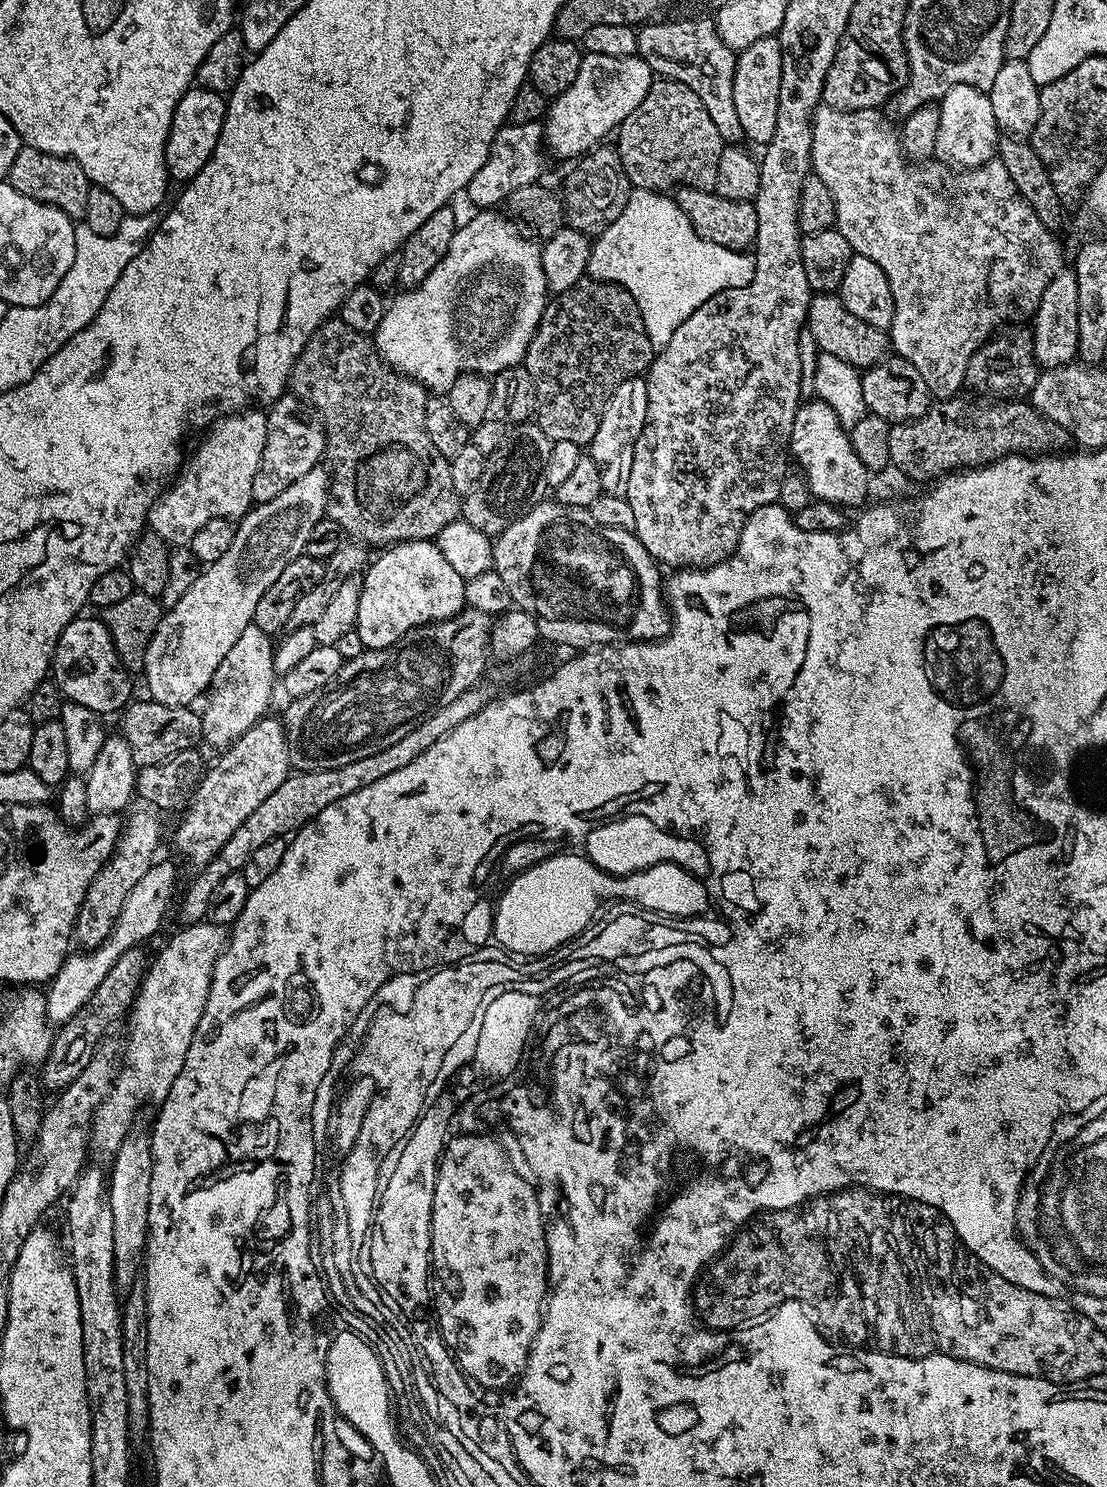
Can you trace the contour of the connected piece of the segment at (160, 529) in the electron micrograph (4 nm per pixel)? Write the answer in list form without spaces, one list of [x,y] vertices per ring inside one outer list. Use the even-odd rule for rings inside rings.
[[[245,410],[243,412],[234,412],[227,416],[221,416],[215,420],[211,428],[203,433],[204,441],[197,446],[196,449],[191,449],[190,455],[185,459],[178,475],[171,481],[172,489],[161,491],[156,498],[156,503],[148,511],[147,527],[151,531],[164,540],[168,546],[188,546],[191,545],[194,534],[198,534],[198,530],[202,530],[202,526],[206,526],[206,522],[211,522],[214,518],[226,518],[227,520],[235,521],[237,518],[242,518],[253,507],[254,501],[252,491],[254,490],[254,474],[258,474],[258,462],[262,462],[262,446],[266,446],[266,430],[268,429],[268,417],[260,410]]]

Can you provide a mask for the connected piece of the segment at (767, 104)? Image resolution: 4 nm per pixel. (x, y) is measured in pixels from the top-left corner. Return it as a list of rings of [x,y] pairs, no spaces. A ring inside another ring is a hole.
[[[776,36],[758,38],[750,46],[739,49],[734,70],[734,106],[738,109],[738,122],[742,122],[744,140],[753,140],[757,146],[763,146],[774,138],[774,126],[778,126],[778,90],[782,86],[782,50]]]

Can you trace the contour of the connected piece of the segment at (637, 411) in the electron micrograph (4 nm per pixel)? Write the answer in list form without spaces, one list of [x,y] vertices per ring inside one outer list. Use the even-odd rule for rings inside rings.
[[[646,379],[624,380],[604,403],[602,418],[598,422],[598,434],[594,434],[590,445],[590,455],[594,466],[598,468],[598,478],[602,480],[602,493],[610,496],[628,495],[630,466],[634,466],[634,446],[644,429],[646,422]]]

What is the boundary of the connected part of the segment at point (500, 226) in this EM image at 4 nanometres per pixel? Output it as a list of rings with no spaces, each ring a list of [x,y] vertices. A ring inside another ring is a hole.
[[[480,210],[473,220],[465,224],[463,221],[442,262],[426,274],[421,284],[401,291],[401,296],[385,307],[382,322],[376,327],[374,343],[381,359],[394,371],[418,381],[429,393],[447,393],[457,378],[465,374],[491,378],[502,370],[517,367],[548,305],[550,291],[543,272],[541,245],[531,244],[507,215],[498,213]]]

